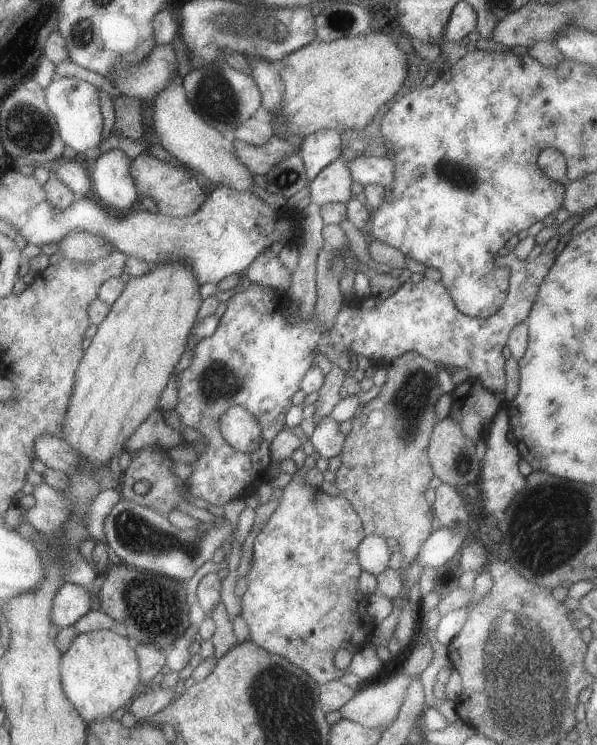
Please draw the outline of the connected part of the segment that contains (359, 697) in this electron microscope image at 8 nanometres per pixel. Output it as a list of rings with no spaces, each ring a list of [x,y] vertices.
[[[396,674],[388,682],[362,685],[360,690],[341,708],[344,719],[371,729],[387,729],[399,715],[412,680]]]

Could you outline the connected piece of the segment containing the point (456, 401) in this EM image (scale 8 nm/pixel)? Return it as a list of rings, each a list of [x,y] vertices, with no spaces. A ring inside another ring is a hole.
[[[468,376],[453,391],[449,416],[460,425],[463,433],[472,439],[474,444],[485,441],[488,427],[495,419],[505,397],[486,388],[480,380]]]

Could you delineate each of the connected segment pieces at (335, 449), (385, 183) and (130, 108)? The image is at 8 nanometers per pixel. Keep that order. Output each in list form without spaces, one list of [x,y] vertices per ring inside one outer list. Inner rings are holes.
[[[327,416],[316,425],[309,440],[312,441],[314,450],[322,457],[330,459],[343,451],[345,435],[340,430],[340,422],[332,416]]]
[[[342,154],[339,158],[342,158],[346,163],[346,166],[351,170],[350,174],[353,182],[359,182],[363,187],[369,184],[379,184],[388,190],[392,190],[395,185],[395,160],[387,157],[358,157],[355,159],[344,159]]]
[[[122,94],[112,100],[115,110],[113,128],[123,137],[130,140],[139,140],[144,132],[142,128],[142,101]]]

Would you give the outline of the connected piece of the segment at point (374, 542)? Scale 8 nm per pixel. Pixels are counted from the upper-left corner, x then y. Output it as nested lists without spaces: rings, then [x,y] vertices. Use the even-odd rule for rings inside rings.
[[[365,535],[357,548],[360,566],[374,576],[390,568],[392,553],[386,539],[378,535]]]

